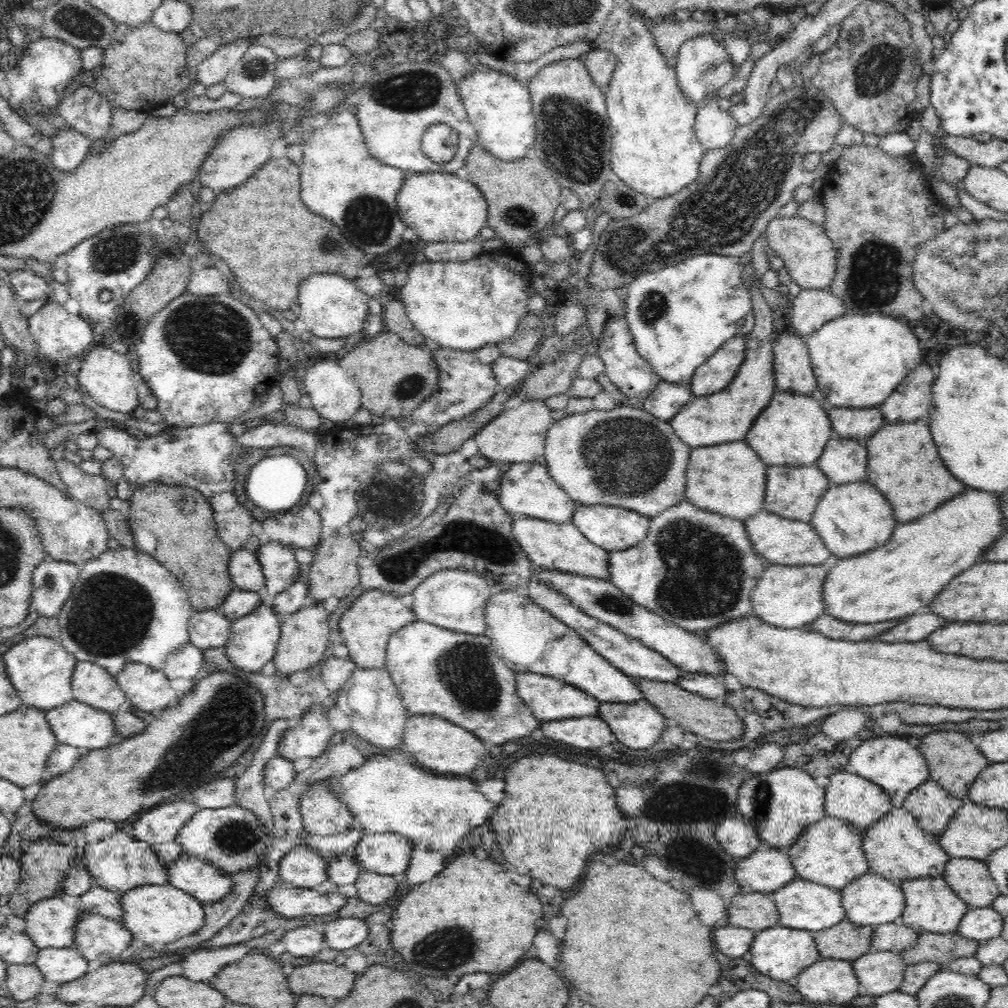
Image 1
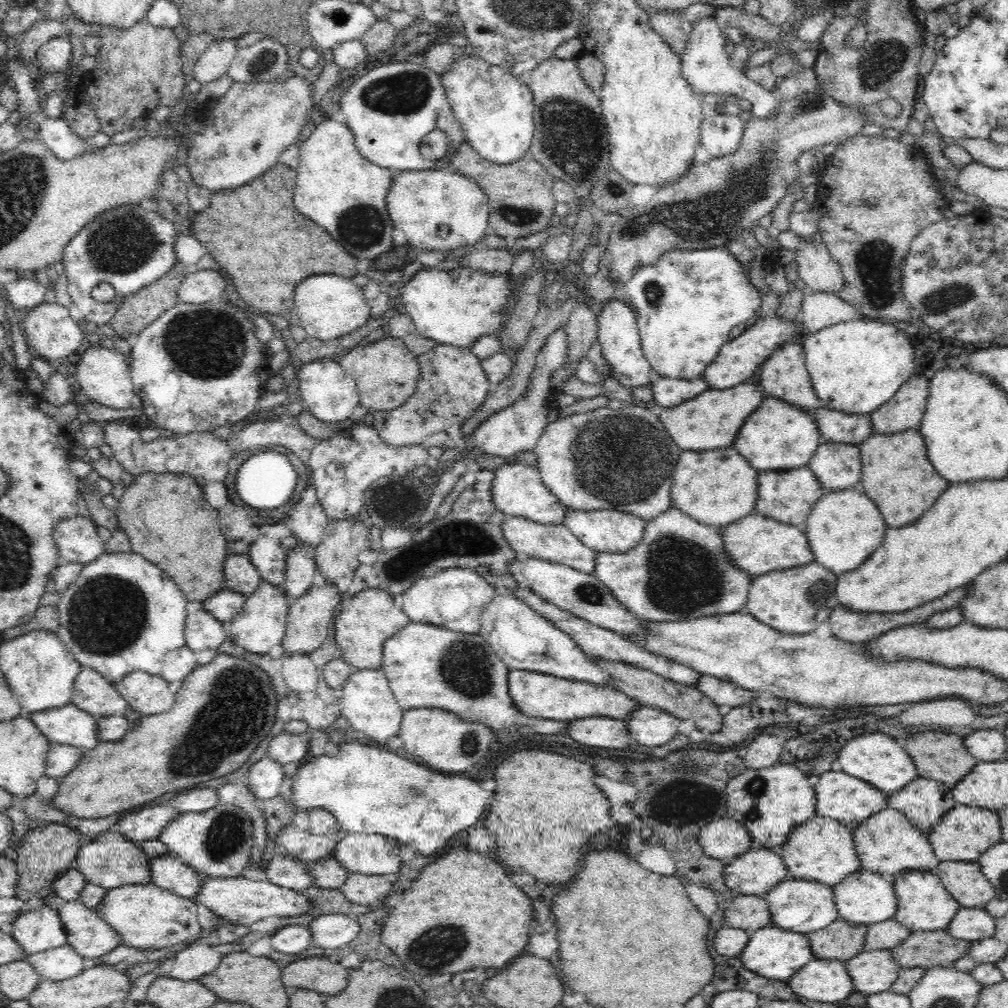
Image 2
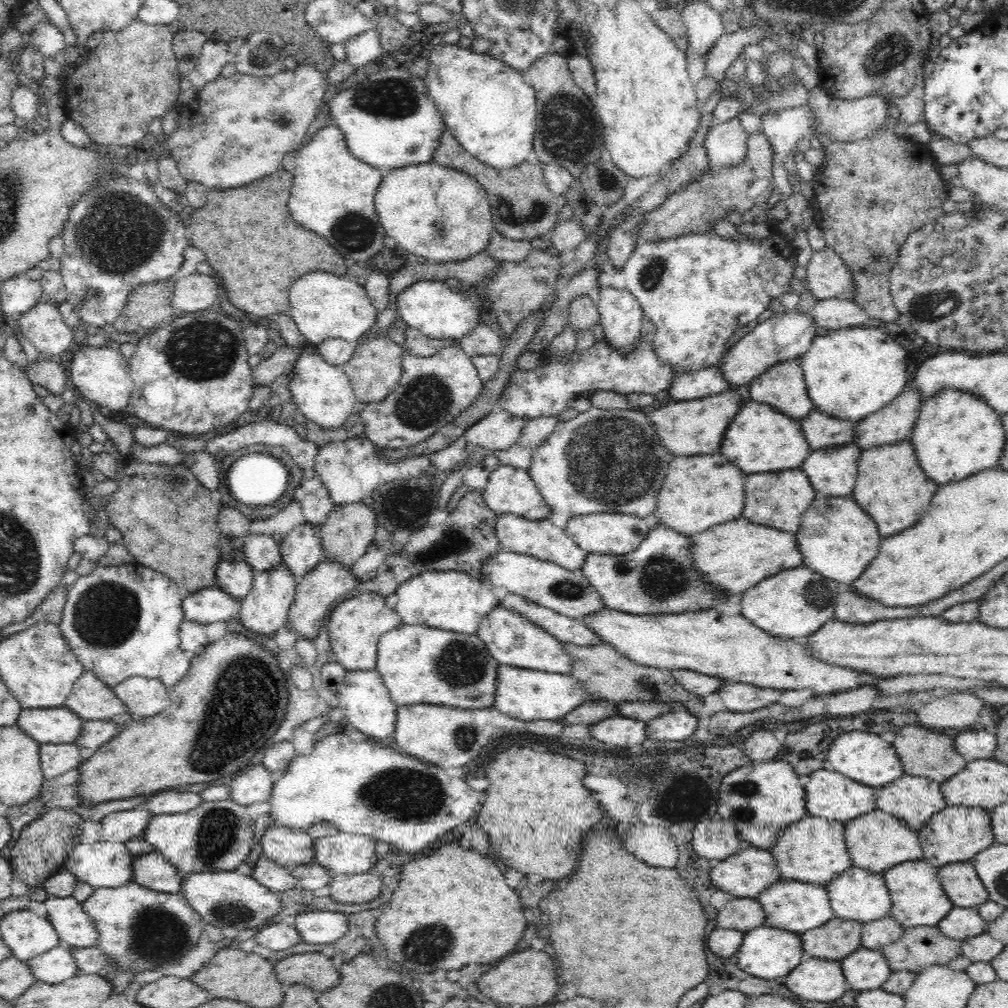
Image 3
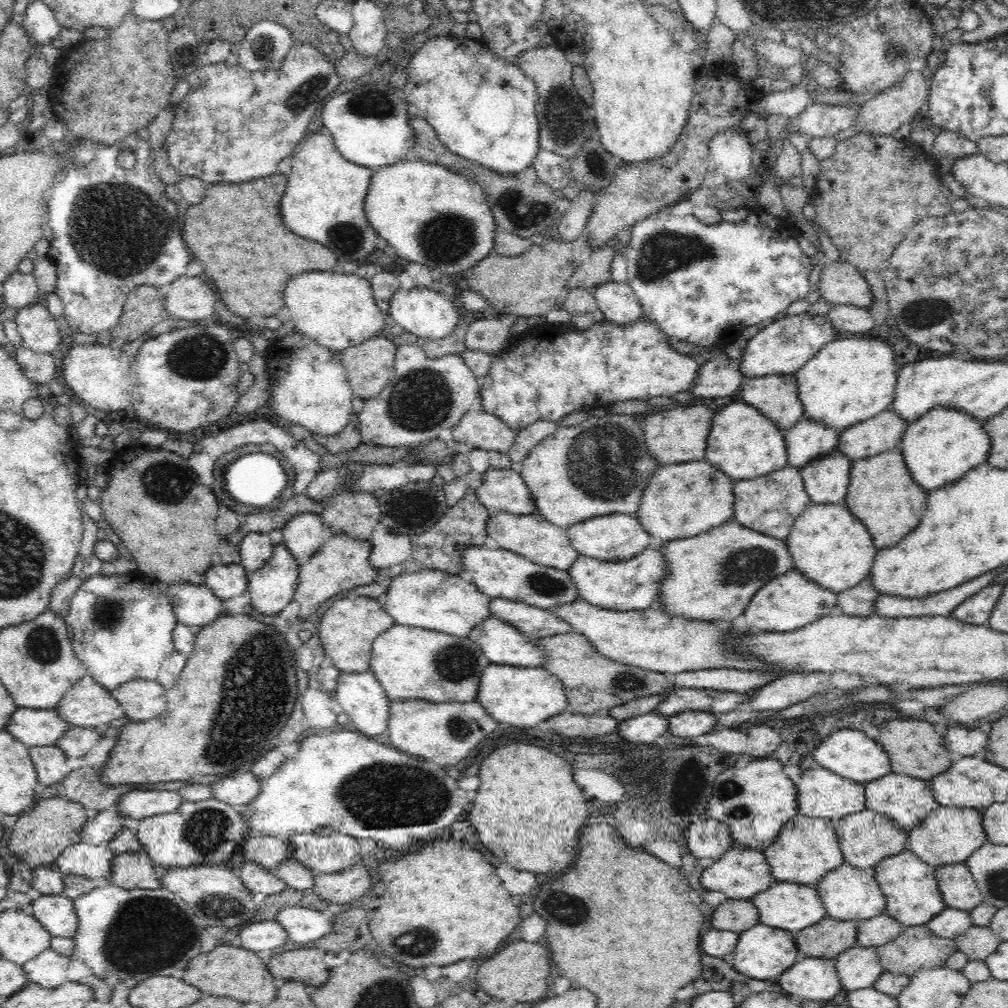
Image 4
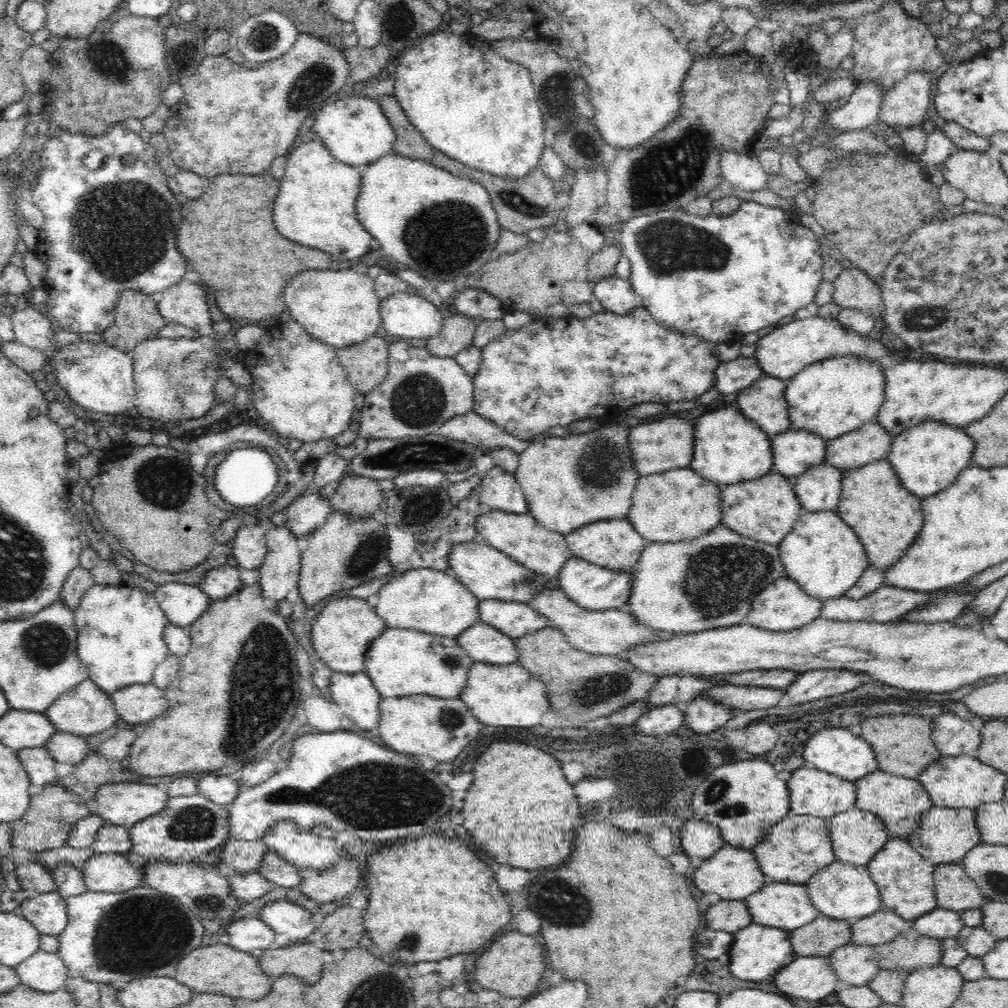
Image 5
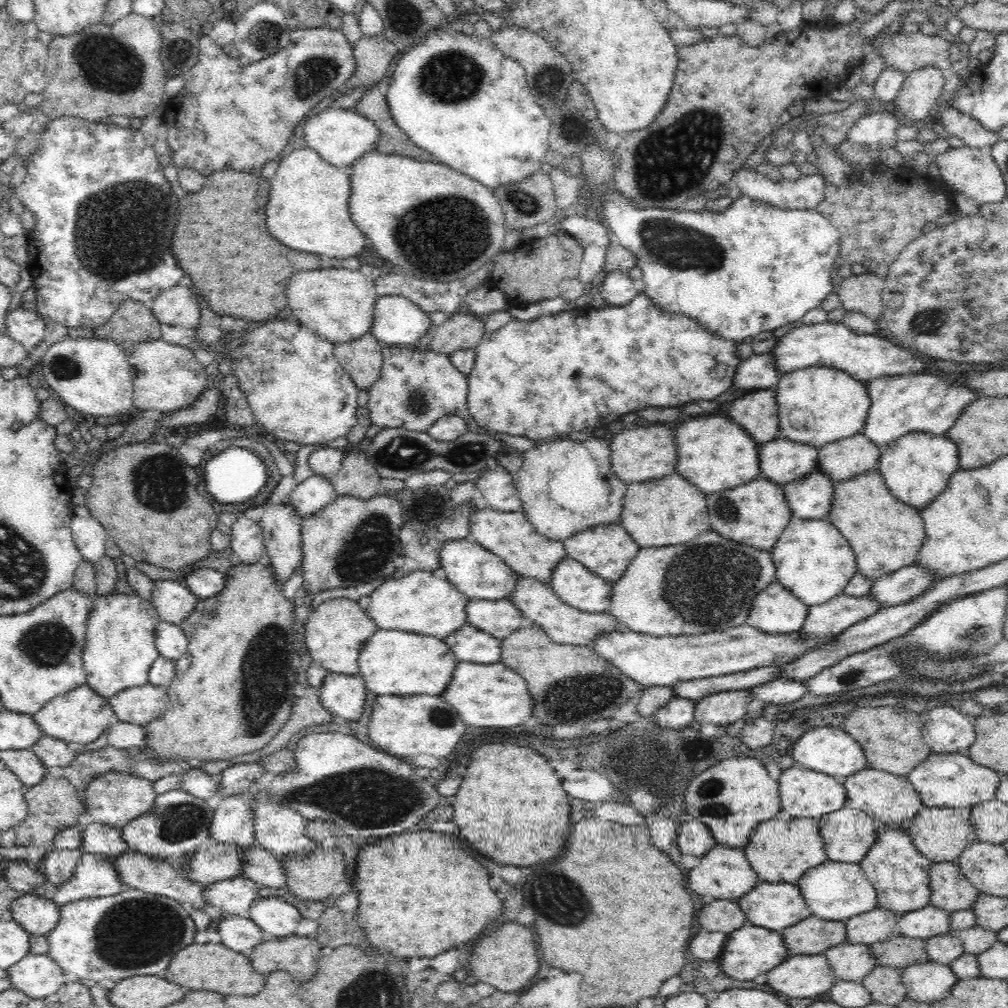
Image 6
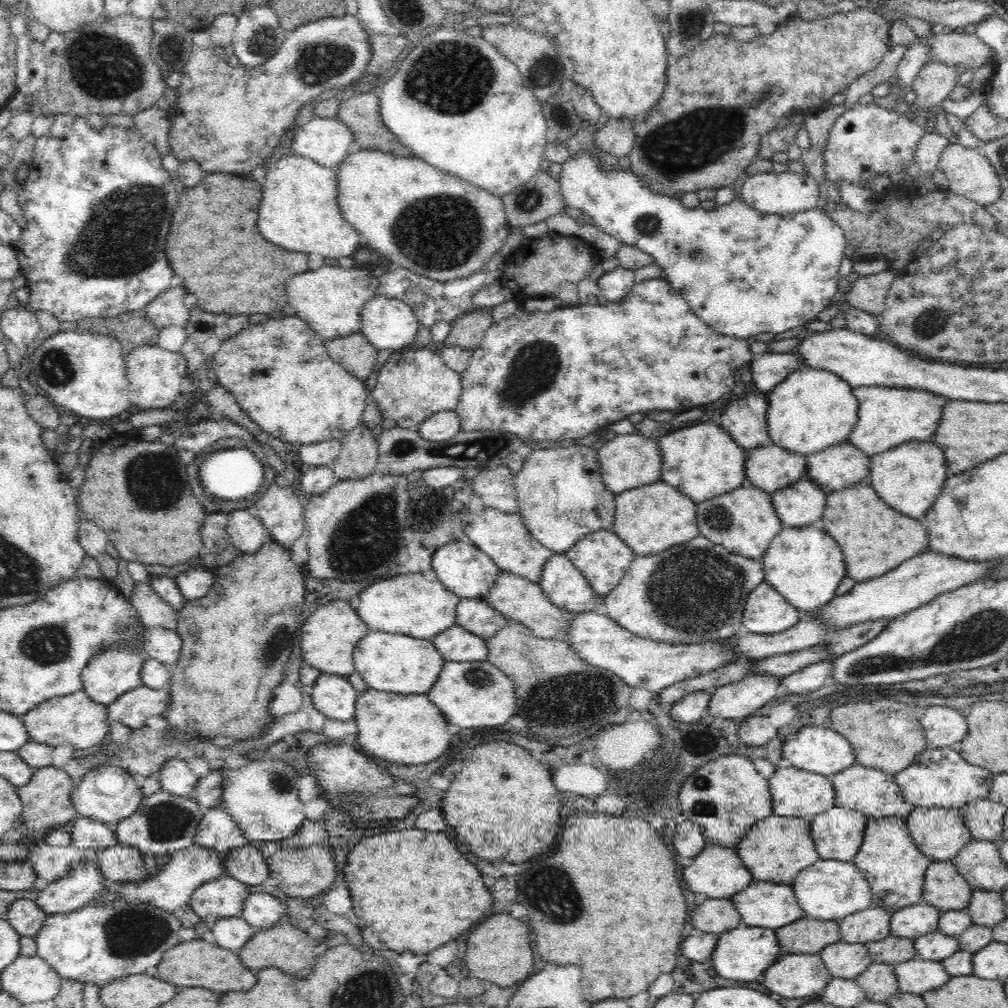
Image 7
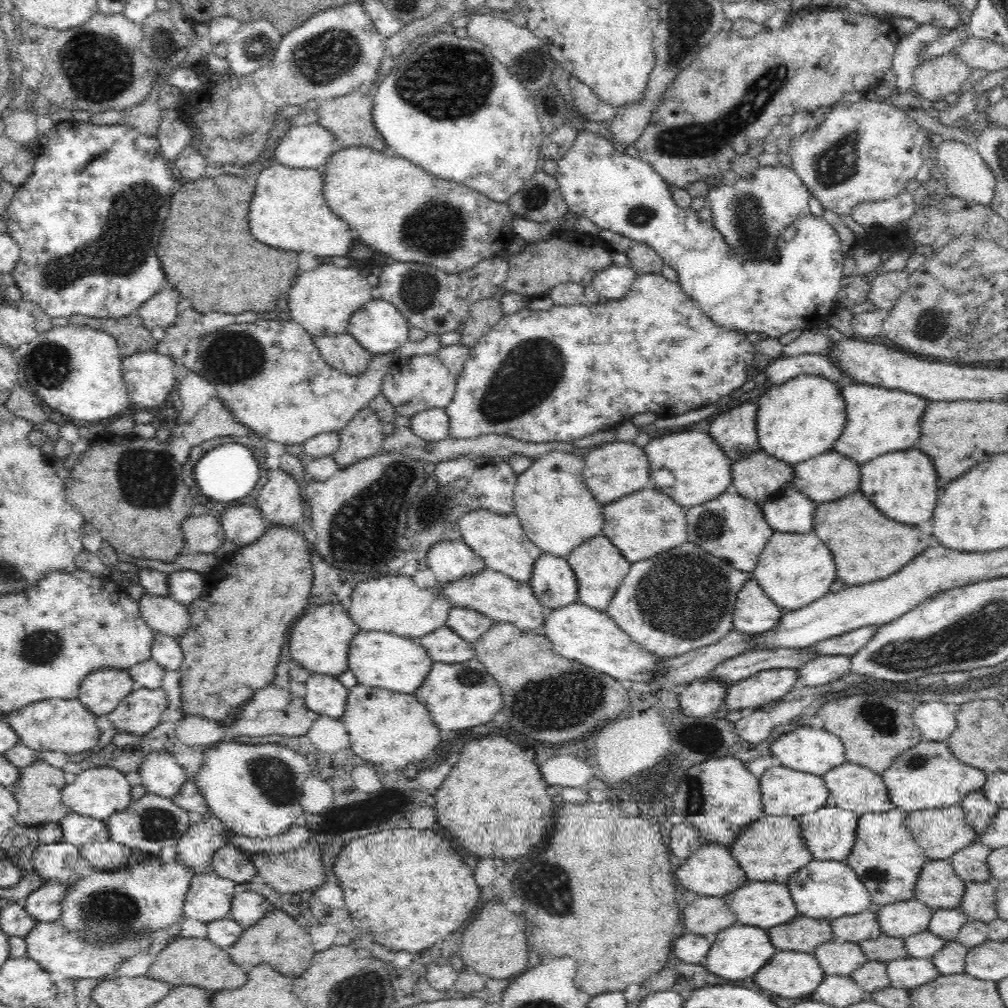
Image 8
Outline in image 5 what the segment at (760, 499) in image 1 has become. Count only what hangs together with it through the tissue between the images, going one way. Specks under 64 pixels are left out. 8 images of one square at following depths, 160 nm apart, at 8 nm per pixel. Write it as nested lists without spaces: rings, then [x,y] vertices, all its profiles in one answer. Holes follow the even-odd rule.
[[[689,466],[641,476],[626,518],[648,543],[692,540],[721,524],[720,492],[726,487],[706,480]]]

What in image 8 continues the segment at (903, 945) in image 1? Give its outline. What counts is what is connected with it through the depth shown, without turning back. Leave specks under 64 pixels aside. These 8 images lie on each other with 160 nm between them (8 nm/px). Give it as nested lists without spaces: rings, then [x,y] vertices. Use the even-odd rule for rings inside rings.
[[[874,907],[855,915],[841,916],[831,921],[834,940],[839,942],[861,943],[863,940],[874,940],[881,928]]]

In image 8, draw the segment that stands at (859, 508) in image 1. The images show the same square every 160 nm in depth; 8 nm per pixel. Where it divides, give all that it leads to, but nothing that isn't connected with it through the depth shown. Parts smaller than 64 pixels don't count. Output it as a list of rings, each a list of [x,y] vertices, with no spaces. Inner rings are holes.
[[[775,532],[766,543],[753,578],[764,592],[784,612],[808,606],[830,593],[836,578],[836,563],[832,551],[814,533]]]

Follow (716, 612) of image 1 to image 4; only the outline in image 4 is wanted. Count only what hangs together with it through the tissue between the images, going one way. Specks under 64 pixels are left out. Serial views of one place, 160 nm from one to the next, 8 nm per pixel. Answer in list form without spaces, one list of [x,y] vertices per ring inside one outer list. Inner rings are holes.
[[[648,545],[644,552],[624,561],[598,560],[579,554],[568,571],[576,585],[579,600],[613,611],[642,611],[648,607],[655,608],[659,603],[661,584],[667,575],[667,560],[664,558],[663,546]]]

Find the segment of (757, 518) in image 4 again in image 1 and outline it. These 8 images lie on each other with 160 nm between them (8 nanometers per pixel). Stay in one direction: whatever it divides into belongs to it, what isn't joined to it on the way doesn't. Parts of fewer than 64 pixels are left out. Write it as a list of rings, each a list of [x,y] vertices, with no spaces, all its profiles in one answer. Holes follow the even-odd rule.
[[[816,463],[805,467],[770,465],[767,468],[766,496],[762,510],[786,519],[809,522],[829,486],[832,484]]]

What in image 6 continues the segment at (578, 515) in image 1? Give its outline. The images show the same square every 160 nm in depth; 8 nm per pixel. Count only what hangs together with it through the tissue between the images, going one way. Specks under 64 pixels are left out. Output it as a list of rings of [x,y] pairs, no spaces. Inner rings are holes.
[[[620,523],[600,524],[588,528],[563,540],[563,543],[568,557],[583,564],[590,572],[594,572],[596,576],[612,583],[624,576],[625,570],[641,549]]]

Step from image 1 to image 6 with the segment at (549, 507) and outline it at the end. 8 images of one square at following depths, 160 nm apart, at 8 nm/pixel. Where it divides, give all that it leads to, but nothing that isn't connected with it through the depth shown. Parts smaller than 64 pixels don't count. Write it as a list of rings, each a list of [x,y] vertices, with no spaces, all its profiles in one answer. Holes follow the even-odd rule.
[[[499,465],[496,470],[484,469],[477,478],[479,501],[500,512],[514,512],[523,508],[513,475]]]

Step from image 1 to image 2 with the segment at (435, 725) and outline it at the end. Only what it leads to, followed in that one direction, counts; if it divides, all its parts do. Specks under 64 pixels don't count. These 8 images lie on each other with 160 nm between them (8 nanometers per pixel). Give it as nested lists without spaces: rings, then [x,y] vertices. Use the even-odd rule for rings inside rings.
[[[412,708],[404,712],[399,737],[402,746],[420,760],[424,760],[434,770],[462,772],[476,764],[486,752],[497,734],[488,725],[478,721],[466,721],[458,715],[439,708]]]

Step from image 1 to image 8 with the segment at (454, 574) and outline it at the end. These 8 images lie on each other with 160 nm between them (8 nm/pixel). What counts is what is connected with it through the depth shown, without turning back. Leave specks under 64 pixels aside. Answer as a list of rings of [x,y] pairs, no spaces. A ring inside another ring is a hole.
[[[396,574],[370,577],[358,583],[353,588],[351,599],[347,613],[361,630],[391,632],[409,639],[419,639],[437,628],[442,628],[453,607],[436,587],[420,588],[412,581],[412,577]]]

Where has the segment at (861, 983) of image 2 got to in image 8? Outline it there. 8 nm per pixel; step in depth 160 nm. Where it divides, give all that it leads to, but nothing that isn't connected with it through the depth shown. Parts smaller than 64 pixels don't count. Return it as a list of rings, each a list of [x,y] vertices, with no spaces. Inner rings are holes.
[[[846,941],[822,943],[812,953],[826,975],[848,976],[867,961],[859,943]]]

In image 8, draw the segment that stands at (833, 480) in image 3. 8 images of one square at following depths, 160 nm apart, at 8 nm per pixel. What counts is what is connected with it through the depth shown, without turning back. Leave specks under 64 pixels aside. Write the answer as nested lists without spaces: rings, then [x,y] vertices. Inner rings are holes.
[[[792,485],[761,504],[765,519],[775,532],[790,533],[813,531],[815,506],[814,501]]]

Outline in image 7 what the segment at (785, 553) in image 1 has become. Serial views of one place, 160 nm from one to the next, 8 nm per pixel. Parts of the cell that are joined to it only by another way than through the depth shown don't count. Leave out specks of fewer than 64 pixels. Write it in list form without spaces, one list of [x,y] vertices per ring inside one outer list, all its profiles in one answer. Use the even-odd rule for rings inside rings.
[[[699,534],[688,542],[676,544],[662,552],[635,556],[620,584],[603,600],[609,617],[636,636],[663,640],[670,644],[698,644],[725,639],[741,630],[747,596],[764,581],[765,572],[761,559],[754,560],[730,552],[721,544],[714,544]]]

